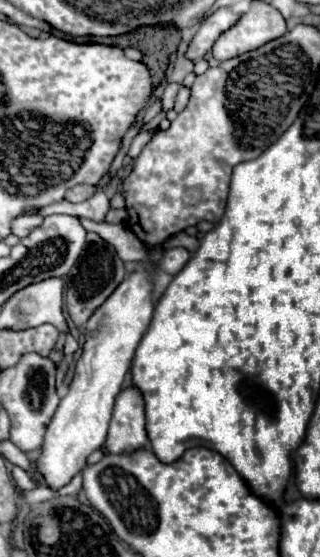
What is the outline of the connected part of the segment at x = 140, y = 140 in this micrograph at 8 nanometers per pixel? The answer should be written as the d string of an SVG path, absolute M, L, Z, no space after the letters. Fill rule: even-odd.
M141 130L135 138L133 138L133 142L131 142L131 148L129 148L129 156L139 156L139 152L141 152L141 148L153 138L153 134L155 134L155 130Z

